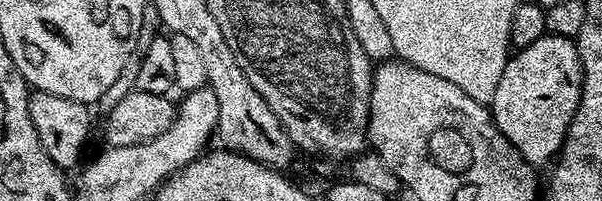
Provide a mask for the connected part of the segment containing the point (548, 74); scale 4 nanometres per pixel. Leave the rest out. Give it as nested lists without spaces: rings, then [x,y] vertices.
[[[547,35],[507,60],[492,102],[492,119],[515,153],[538,167],[561,154],[581,98],[582,64],[577,44],[569,37]]]

